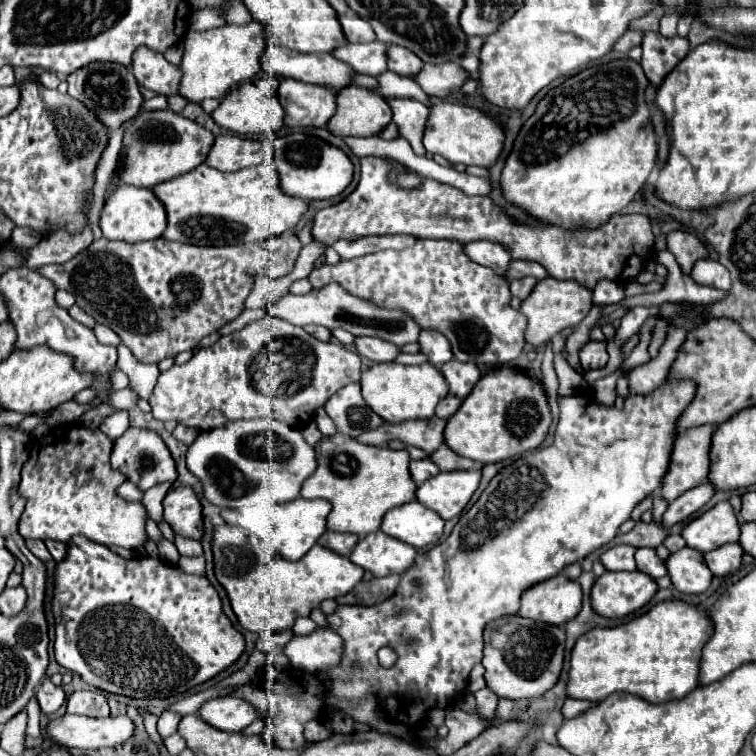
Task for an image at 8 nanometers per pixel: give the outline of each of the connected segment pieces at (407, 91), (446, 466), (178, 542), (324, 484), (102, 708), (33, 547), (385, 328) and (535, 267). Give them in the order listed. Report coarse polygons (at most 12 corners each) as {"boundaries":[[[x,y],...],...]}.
{"boundaries":[[[393,71],[379,75],[383,97],[415,97],[433,107],[431,97],[413,79]],[[441,445],[431,457],[441,471],[481,467]],[[175,537],[175,547],[185,557],[201,557],[201,543]],[[341,433],[315,445],[301,497],[363,537],[415,499],[409,453]],[[75,691],[67,713],[107,717],[109,705],[97,691]],[[27,539],[27,549],[41,561],[51,561],[43,541]],[[337,283],[285,295],[267,309],[305,327],[325,325],[397,347],[421,327]],[[511,261],[507,279],[533,275],[545,279],[547,271],[541,263]]]}

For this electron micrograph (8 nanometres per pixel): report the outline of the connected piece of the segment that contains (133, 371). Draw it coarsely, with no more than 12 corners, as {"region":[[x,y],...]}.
{"region":[[125,345],[117,367],[127,373],[129,387],[141,399],[157,383],[159,367],[143,365]]}

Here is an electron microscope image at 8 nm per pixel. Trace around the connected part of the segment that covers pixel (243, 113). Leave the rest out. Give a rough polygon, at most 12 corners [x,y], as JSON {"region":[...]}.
{"region":[[273,75],[231,89],[211,119],[239,135],[277,131]]}

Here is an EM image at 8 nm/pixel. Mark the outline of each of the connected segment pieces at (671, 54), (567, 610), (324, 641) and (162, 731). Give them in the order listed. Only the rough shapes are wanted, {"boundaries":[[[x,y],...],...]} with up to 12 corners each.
{"boundaries":[[[643,35],[641,67],[661,87],[687,55],[685,37]],[[559,573],[521,595],[519,615],[563,625],[581,585]],[[331,629],[295,635],[291,665],[321,673],[341,663],[343,639]],[[165,711],[157,721],[159,735],[177,733],[181,719],[175,711]]]}

